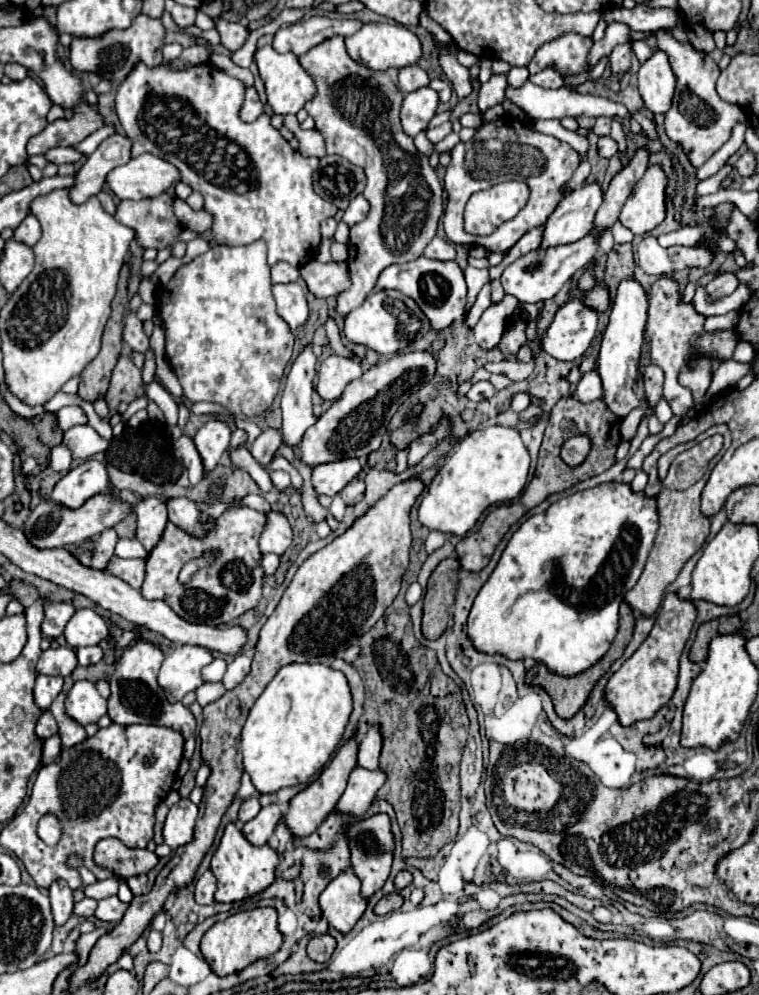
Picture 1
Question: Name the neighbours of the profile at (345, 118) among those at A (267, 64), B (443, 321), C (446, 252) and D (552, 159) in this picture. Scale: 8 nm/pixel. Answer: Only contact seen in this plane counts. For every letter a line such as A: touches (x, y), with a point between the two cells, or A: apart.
A: touches (313, 80)
B: touches (392, 264)
C: touches (427, 244)
D: touches (442, 213)

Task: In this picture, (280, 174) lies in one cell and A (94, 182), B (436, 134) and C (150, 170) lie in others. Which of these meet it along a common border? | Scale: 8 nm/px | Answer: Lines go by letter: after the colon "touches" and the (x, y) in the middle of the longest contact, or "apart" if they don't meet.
A: touches (132, 144)
B: apart
C: touches (164, 159)

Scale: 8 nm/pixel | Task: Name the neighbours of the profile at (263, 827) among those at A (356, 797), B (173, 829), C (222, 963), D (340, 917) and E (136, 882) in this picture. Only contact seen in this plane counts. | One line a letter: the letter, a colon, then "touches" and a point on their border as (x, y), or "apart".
A: apart
B: apart
C: apart
D: apart
E: apart

